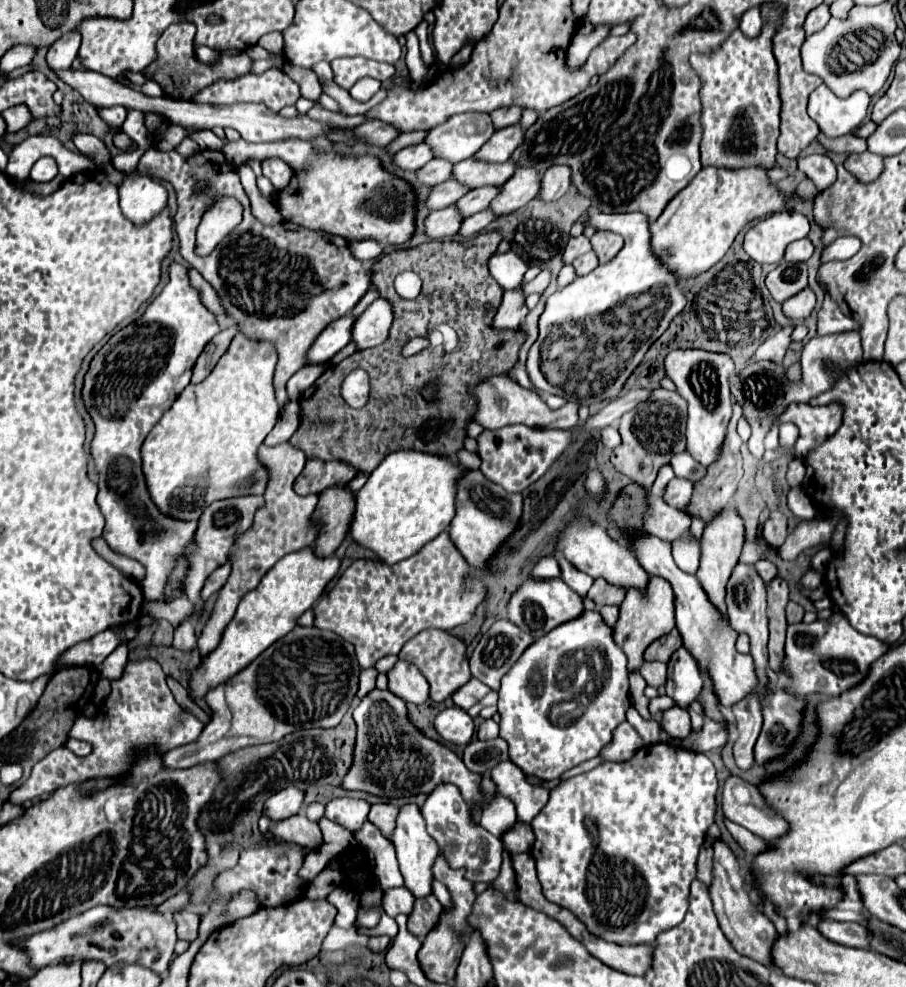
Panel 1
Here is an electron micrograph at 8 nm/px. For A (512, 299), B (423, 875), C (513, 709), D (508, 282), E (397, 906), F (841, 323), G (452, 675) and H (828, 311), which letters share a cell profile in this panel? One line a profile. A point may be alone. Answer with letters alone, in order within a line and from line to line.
A
B
C
D
E
F H
G

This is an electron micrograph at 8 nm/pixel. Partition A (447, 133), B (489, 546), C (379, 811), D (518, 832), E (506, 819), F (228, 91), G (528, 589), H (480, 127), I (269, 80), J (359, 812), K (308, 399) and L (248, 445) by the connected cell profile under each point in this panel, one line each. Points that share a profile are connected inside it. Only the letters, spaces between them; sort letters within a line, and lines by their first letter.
A H
B
C
D
E
F I
G
J
K
L

